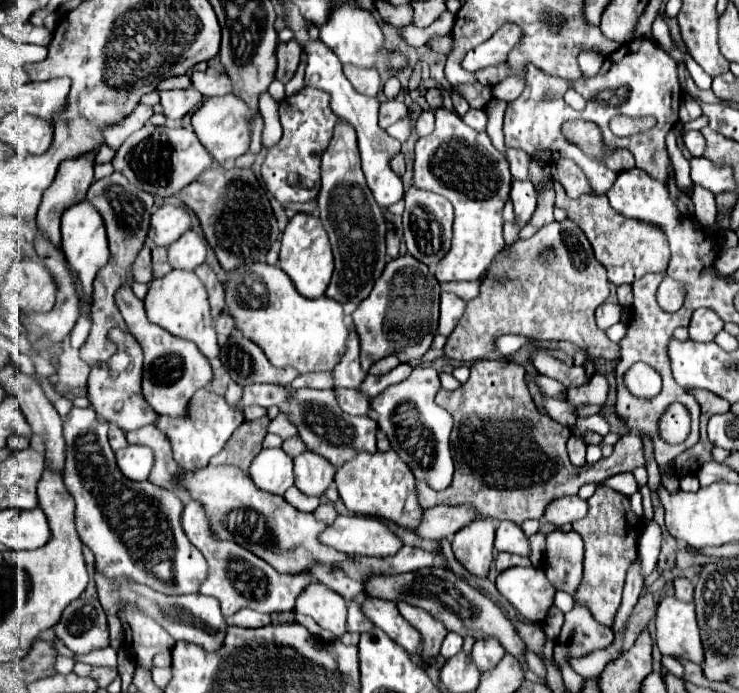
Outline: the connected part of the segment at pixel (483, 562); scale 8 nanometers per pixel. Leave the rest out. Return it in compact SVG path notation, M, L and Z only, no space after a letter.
M479 519L453 535L453 553L457 561L475 577L487 577L494 559L495 523Z

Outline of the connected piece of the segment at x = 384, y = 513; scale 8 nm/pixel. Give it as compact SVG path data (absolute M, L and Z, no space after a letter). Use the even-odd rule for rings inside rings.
M393 449L387 453L377 451L373 455L359 453L353 461L347 461L341 469L337 469L335 485L345 507L357 515L381 517L409 531L417 529L423 519L423 507L417 499L417 481L405 461L401 461Z

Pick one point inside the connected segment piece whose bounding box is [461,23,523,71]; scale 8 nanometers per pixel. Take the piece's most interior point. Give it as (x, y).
(494, 51)

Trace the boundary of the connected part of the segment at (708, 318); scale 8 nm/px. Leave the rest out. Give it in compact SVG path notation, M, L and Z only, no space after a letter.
M701 307L693 313L691 323L689 323L689 337L693 341L713 341L715 335L723 329L723 321L717 317L717 313L713 309Z

